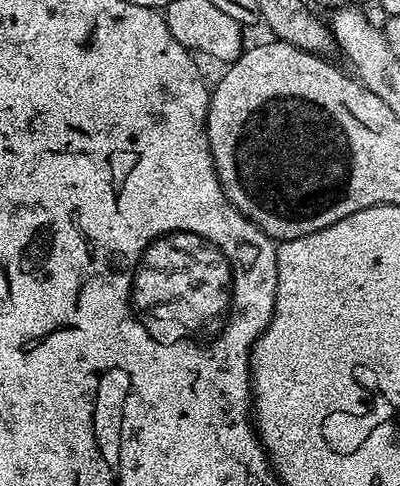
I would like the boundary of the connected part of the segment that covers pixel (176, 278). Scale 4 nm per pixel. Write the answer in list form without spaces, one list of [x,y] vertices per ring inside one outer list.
[[[166,229],[166,233],[154,233],[154,237],[150,237],[148,249],[138,263],[132,305],[135,310],[142,309],[140,320],[144,336],[150,337],[154,345],[162,345],[162,349],[174,349],[174,345],[214,349],[214,345],[226,337],[230,321],[234,321],[234,293],[238,293],[238,269],[234,269],[234,257],[230,257],[214,237],[198,233],[198,229]]]

